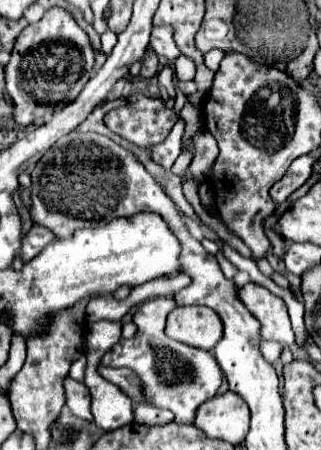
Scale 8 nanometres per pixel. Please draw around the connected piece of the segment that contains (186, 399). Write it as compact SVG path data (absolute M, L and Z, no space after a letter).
M155 297L141 303L133 315L137 333L127 341L119 341L111 351L103 355L101 363L107 367L127 367L135 371L143 383L143 395L147 395L147 405L173 411L175 423L193 425L195 411L207 399L213 399L217 395L221 387L221 371L209 351L195 351L193 347L173 341L165 335L165 319L175 307L177 303L173 297Z

